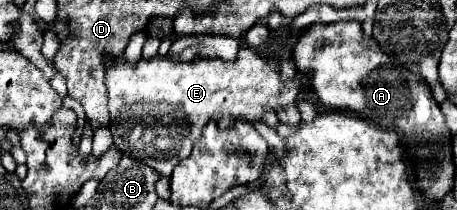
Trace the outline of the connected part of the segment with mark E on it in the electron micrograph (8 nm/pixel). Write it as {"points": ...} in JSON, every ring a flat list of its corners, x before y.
{"points":[[240,47,234,63,202,55,196,55,190,63,180,63,172,55,158,53,150,59,140,57,138,63,128,63,124,55,104,55,104,69,114,145,164,177,170,177,172,169,190,157,194,141,212,115,217,115,213,119,221,130,232,128,240,119,256,123,262,119,264,107,292,105,306,85,302,79,282,81,280,65,250,47]]}

